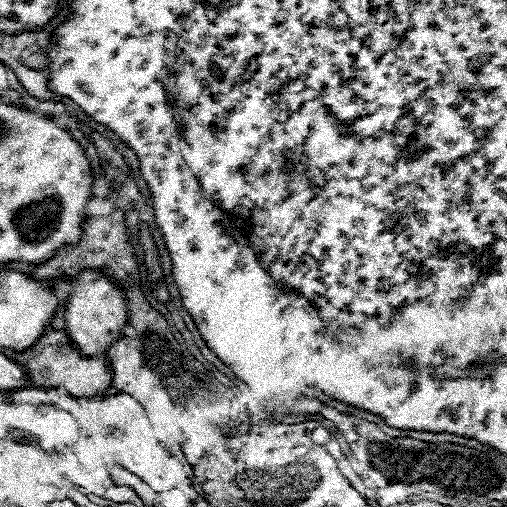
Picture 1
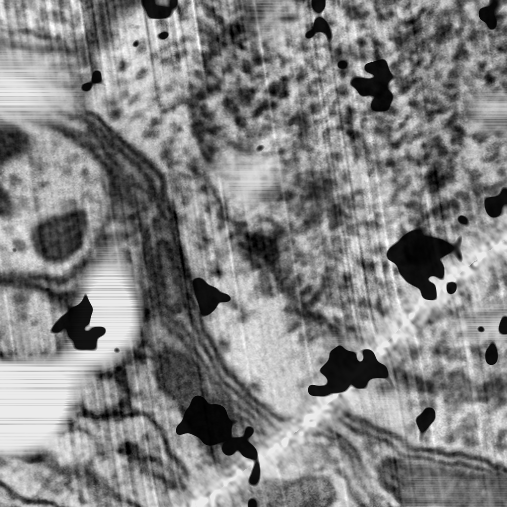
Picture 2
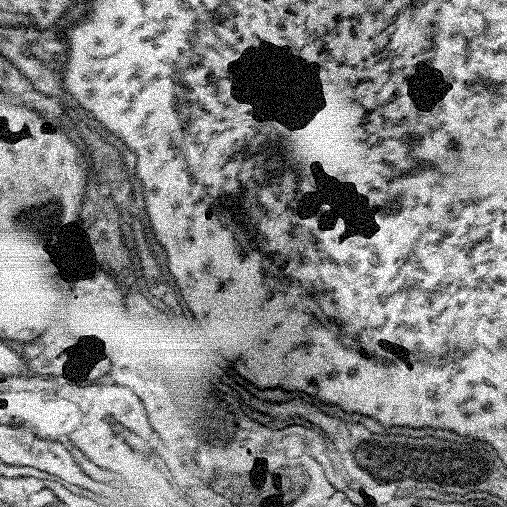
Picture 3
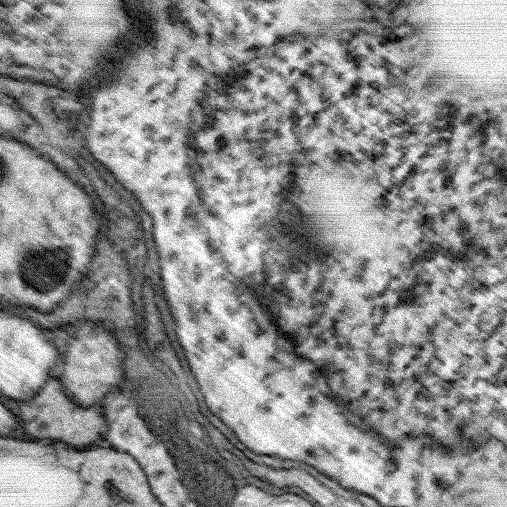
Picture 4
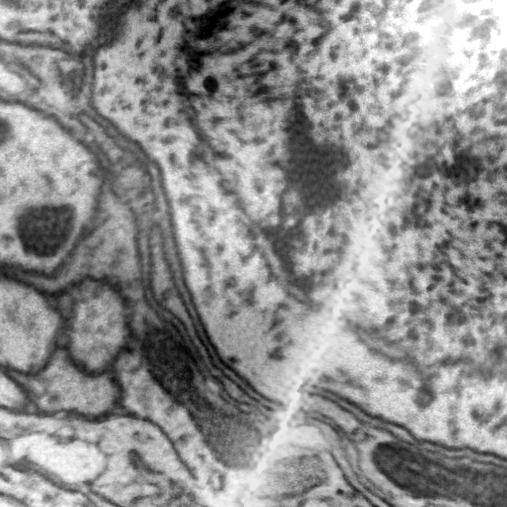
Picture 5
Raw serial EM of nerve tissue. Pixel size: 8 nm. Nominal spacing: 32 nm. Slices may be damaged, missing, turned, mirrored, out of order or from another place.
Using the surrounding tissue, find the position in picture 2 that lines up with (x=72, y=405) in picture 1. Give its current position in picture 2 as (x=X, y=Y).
(x=90, y=423)

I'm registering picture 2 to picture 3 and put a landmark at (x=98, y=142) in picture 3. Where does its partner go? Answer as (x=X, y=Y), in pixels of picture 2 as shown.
(x=123, y=162)

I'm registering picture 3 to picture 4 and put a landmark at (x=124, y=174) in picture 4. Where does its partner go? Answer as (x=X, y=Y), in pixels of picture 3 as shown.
(x=109, y=116)

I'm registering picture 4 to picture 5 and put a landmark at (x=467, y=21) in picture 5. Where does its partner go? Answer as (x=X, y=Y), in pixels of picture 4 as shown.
(x=470, y=119)

